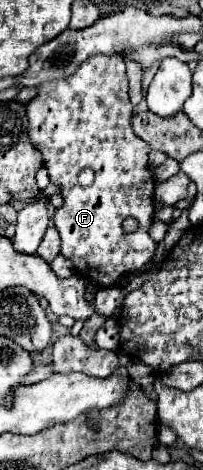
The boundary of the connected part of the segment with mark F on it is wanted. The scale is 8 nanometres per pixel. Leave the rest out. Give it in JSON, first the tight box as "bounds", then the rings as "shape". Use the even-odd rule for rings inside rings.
{"bounds":[25,56,155,286],"shape":[[[97,56],[89,58],[71,74],[71,78],[59,78],[59,82],[43,82],[37,86],[37,96],[25,104],[31,144],[43,154],[43,166],[49,172],[51,184],[55,184],[63,196],[63,206],[55,210],[53,224],[61,236],[61,254],[71,260],[89,284],[111,286],[125,272],[137,272],[147,266],[155,252],[155,242],[147,234],[153,218],[153,172],[147,166],[147,154],[151,146],[135,136],[131,130],[133,106],[127,94],[127,74],[121,56]],[[91,168],[95,178],[89,186],[81,186],[77,176],[81,170]],[[135,218],[139,228],[135,232],[123,230],[123,220]]]}

